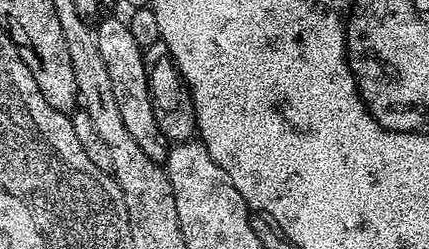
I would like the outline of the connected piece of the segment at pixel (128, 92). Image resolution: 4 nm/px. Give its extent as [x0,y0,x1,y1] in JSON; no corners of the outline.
[96,17,171,162]

